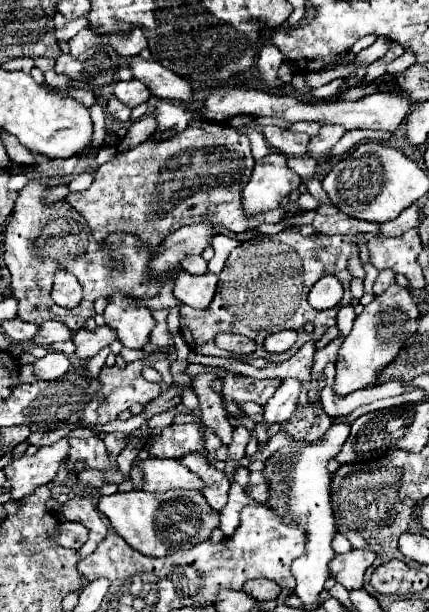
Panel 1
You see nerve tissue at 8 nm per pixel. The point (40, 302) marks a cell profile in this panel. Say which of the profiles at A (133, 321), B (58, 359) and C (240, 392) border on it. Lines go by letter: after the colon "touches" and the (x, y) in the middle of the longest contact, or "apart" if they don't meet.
A: touches (123, 293)
B: apart
C: apart

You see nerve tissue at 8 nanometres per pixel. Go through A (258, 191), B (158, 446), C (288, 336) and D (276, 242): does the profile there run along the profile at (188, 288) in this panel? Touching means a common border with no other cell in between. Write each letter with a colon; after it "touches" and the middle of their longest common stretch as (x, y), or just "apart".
A: apart
B: apart
C: apart
D: touches (209, 302)

